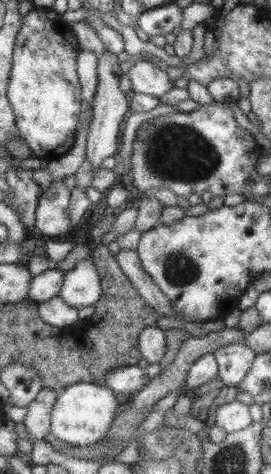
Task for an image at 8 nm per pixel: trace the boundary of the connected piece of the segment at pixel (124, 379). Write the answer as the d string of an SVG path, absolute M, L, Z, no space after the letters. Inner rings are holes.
M137 365L118 368L107 372L102 379L102 386L108 387L116 397L130 400L134 395L147 385L147 376Z

